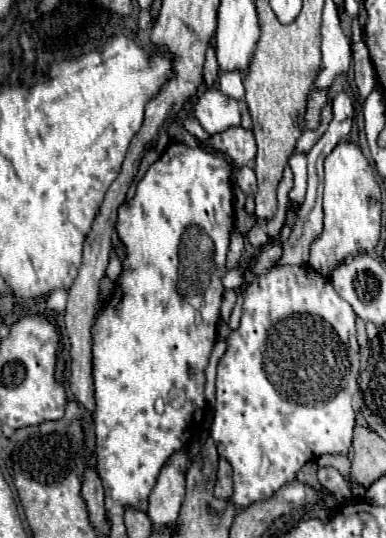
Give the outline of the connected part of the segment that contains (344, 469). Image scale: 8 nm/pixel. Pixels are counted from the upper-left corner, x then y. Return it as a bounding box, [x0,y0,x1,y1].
[318,454,350,478]

